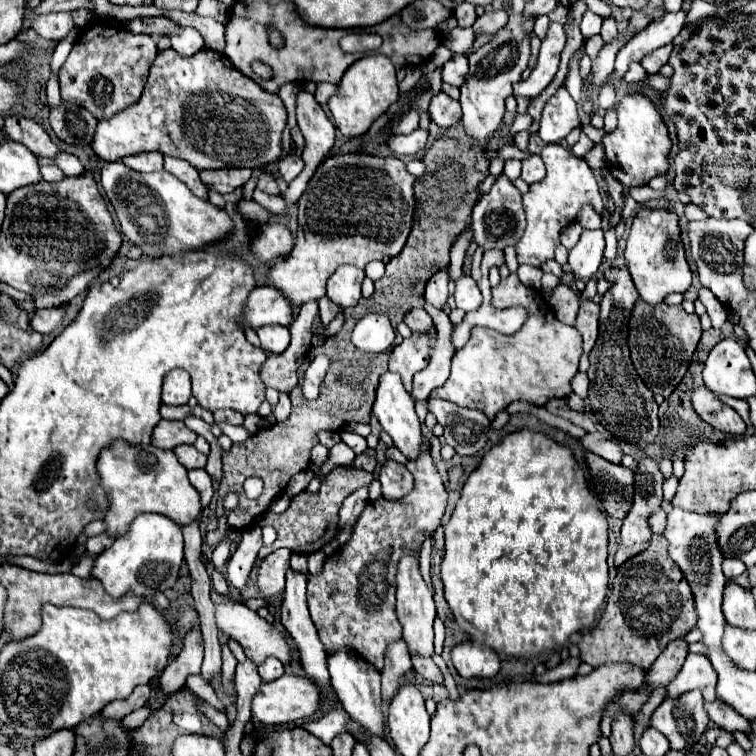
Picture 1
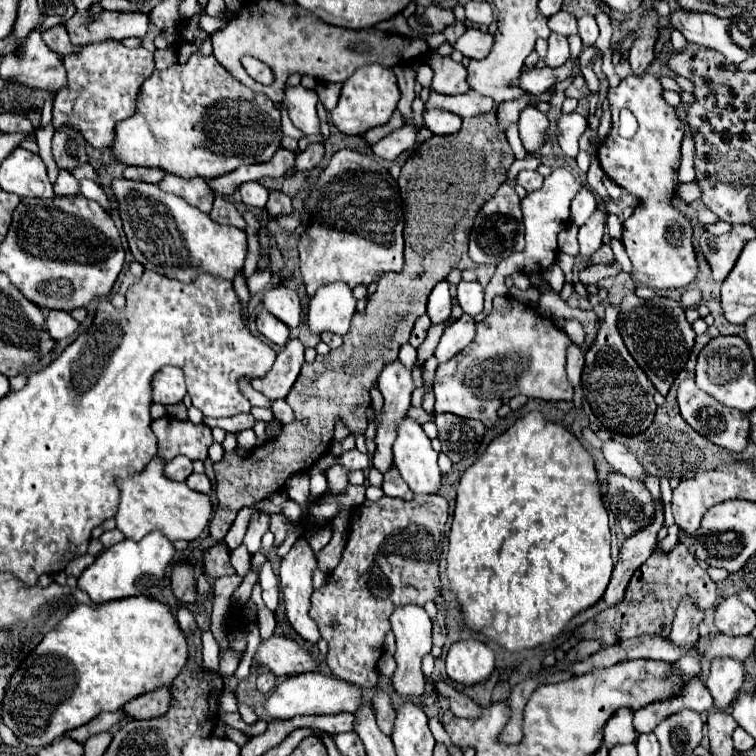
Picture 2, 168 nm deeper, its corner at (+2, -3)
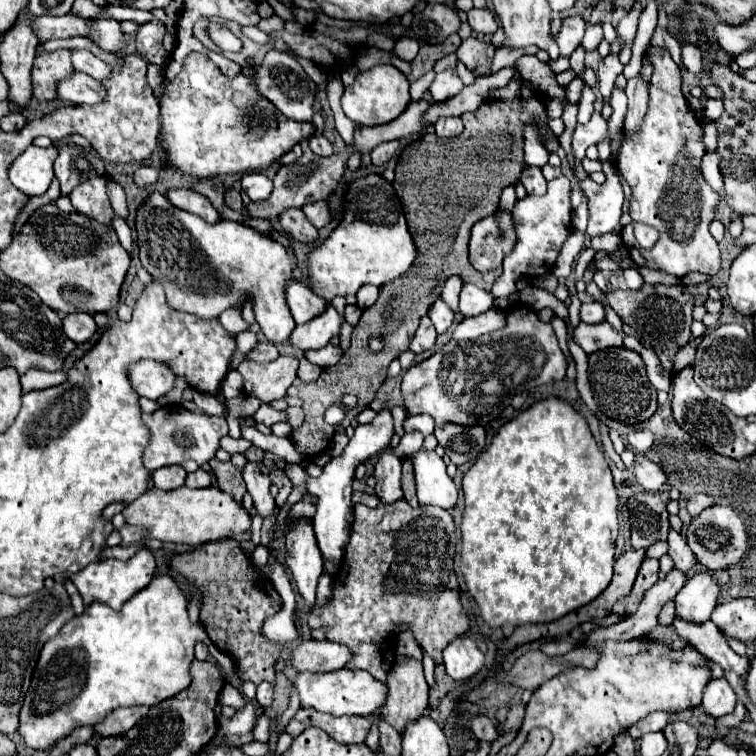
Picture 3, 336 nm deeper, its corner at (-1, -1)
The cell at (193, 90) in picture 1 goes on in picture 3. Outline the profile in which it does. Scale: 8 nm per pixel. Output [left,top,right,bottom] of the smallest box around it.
[160,53,314,177]

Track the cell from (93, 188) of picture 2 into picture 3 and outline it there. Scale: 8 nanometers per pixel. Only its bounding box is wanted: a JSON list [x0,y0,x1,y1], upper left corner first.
[114,215,134,257]

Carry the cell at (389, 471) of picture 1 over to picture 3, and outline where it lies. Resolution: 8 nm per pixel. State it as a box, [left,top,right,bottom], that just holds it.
[402,459,418,507]

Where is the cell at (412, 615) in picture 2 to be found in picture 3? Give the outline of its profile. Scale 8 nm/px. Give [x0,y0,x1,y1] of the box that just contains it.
[380,657,428,733]

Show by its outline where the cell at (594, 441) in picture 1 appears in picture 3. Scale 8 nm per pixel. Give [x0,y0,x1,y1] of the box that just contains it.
[634,457,666,493]

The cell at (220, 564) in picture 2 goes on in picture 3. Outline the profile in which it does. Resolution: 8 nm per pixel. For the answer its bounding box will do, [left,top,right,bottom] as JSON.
[172,539,284,685]

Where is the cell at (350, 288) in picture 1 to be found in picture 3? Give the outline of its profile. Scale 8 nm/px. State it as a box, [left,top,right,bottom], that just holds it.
[290,305,342,351]

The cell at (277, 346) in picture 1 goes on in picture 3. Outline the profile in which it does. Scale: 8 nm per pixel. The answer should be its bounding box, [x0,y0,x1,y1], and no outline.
[136,191,298,343]

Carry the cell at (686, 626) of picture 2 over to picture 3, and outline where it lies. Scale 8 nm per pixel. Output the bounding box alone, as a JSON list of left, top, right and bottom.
[676,571,720,621]

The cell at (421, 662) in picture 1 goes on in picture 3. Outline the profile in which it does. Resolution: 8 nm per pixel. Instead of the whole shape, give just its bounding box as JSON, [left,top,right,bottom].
[472,715,498,743]

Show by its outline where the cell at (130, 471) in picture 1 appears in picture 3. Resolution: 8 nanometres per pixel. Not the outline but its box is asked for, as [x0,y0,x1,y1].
[122,487,250,545]

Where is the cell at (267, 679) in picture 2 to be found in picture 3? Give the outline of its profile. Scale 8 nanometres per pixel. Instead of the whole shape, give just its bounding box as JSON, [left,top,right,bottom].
[256,683,272,709]

